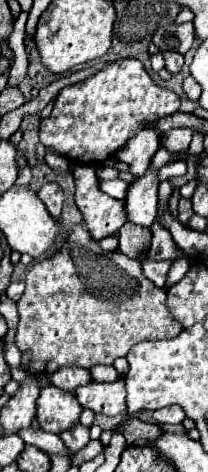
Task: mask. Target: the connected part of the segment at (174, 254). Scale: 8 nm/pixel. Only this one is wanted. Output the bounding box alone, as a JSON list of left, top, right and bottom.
[146,221,182,261]

